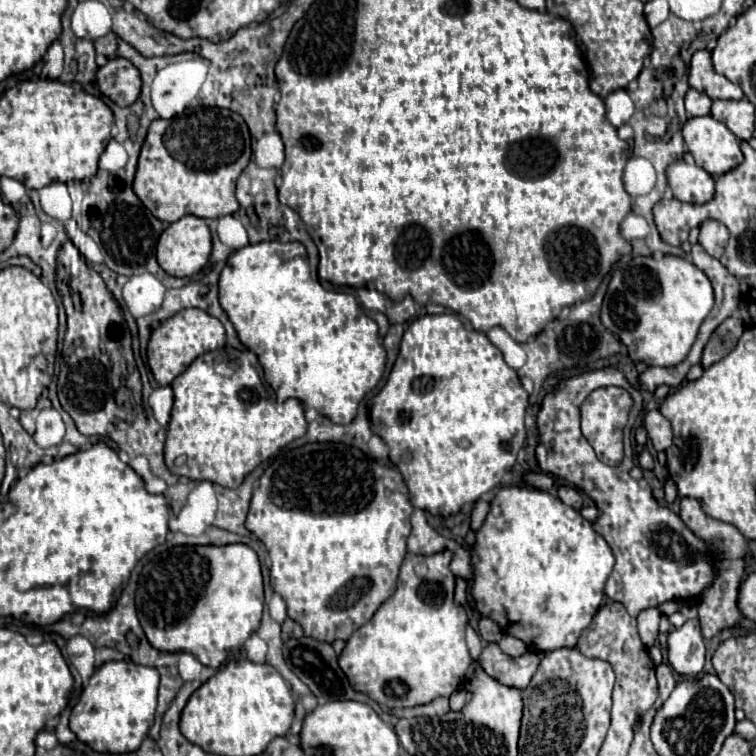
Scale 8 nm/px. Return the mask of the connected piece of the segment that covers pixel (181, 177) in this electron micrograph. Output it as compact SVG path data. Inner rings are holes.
M204 107L170 121L156 119L142 145L134 191L150 213L166 223L174 223L188 213L202 219L232 215L240 207L234 195L236 179L248 165L250 155L248 127L230 109Z

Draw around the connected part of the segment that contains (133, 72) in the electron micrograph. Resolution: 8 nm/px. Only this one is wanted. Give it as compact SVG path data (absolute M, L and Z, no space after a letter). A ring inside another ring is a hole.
M110 59L98 69L96 85L102 95L114 101L118 107L128 107L140 97L140 71L128 59Z

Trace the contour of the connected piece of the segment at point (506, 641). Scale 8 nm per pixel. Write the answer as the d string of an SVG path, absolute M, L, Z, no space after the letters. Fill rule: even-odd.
M504 635L504 637L500 639L500 647L502 647L502 651L504 651L506 655L510 655L510 657L518 657L518 655L522 655L522 653L528 651L528 647L526 647L520 639L516 639L516 637L512 637L512 635Z

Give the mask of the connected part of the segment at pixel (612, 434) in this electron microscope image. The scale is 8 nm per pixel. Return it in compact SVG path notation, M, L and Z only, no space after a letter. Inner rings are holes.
M600 387L588 395L582 405L582 433L596 435L596 451L600 451L610 465L618 465L624 457L622 451L622 429L628 421L628 413L632 409L632 397L622 387Z

